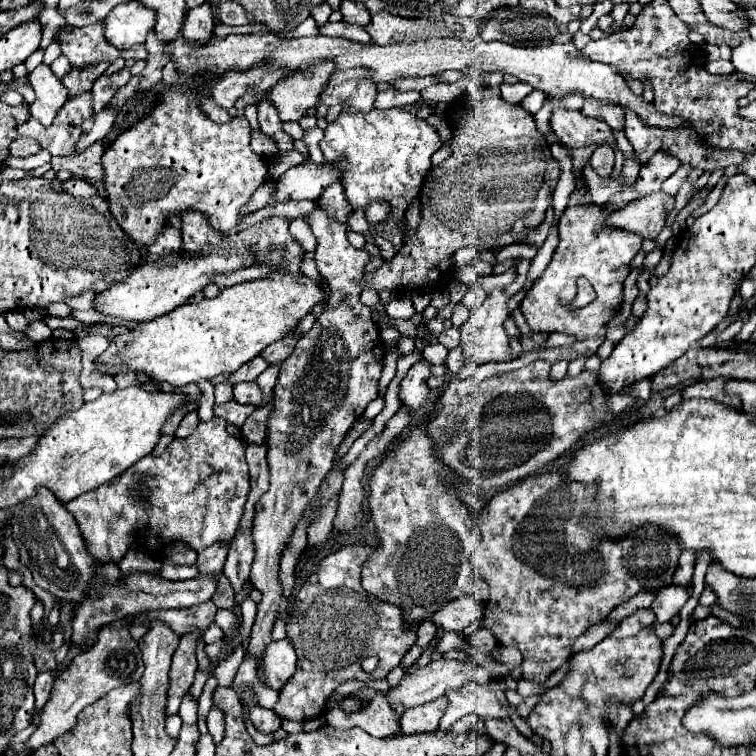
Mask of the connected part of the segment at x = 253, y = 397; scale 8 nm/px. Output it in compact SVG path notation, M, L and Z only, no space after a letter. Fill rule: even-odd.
M241 382L233 386L233 400L239 404L259 404L261 402L261 390L255 382Z

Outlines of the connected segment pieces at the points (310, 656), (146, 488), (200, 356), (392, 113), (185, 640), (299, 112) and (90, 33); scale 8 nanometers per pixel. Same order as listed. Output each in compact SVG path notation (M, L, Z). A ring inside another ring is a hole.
M345 546L329 554L295 594L287 622L287 638L297 652L297 672L287 680L273 706L273 712L281 720L305 722L317 718L323 714L327 698L339 684L353 678L385 678L415 644L415 628L405 628L401 608L383 604L361 588L361 566L371 550L369 546ZM367 656L379 658L377 670L369 674L361 668L361 660Z
M213 418L213 420L209 420L209 422L199 422L199 426L195 428L193 434L189 434L189 436L185 436L185 438L177 438L177 436L175 436L173 442L163 450L161 456L155 456L155 454L143 456L141 460L137 460L137 464L129 466L129 470L125 470L125 472L123 472L119 478L115 478L113 482L107 482L107 484L99 486L97 490L87 492L87 494L81 494L81 496L77 496L75 500L67 502L65 508L67 508L67 510L73 514L73 518L77 520L77 524L79 524L79 528L81 528L81 532L83 532L83 538L85 538L85 542L87 542L89 552L91 552L97 560L103 560L103 562L119 562L119 560L125 556L127 546L129 546L129 538L131 538L133 534L143 542L143 548L149 550L151 554L155 554L155 550L163 550L165 546L169 546L169 544L173 544L173 542L183 542L183 544L187 544L187 546L189 546L191 550L195 550L195 552L201 552L201 550L205 550L209 544L215 544L215 542L223 542L223 540L225 540L225 542L231 542L231 540L233 540L233 534L237 532L239 518L241 518L241 514L243 514L243 506L245 506L245 502L247 502L247 494L249 494L249 470L247 470L247 462L245 462L245 442L243 442L241 438L229 436L227 430L225 430L225 426L227 426L227 422L225 422L223 418Z
M293 276L241 282L221 290L215 298L183 304L165 316L139 324L127 334L115 336L109 348L97 358L95 370L99 370L99 366L109 366L113 370L99 372L115 374L115 366L123 366L123 372L145 372L149 378L169 382L175 388L189 382L211 380L219 374L231 374L271 342L281 340L293 330L321 298L323 290L307 276L299 282Z
M413 106L407 108L389 108L389 110L377 110L373 108L367 114L361 112L349 112L343 110L339 114L339 118L329 124L325 128L325 138L321 140L321 152L325 156L325 160L329 164L335 164L339 160L345 162L343 166L343 174L341 174L341 184L345 188L345 198L351 204L353 212L359 208L367 208L371 204L371 200L385 200L391 204L391 214L385 222L379 222L375 226L371 226L371 236L373 236L373 244L381 250L381 258L383 260L391 260L403 246L403 238L405 238L405 212L407 208L413 204L413 200L419 196L419 188L425 180L425 174L431 168L431 156L435 150L441 148L441 140L439 134L433 126L429 126L425 120L419 120L415 116Z
M199 630L185 634L173 654L171 670L169 670L169 704L165 706L165 714L173 716L179 710L183 694L193 684L193 676L197 670L197 658L195 658L195 644L199 638Z
M321 62L317 68L285 80L279 80L269 92L269 100L279 112L281 122L299 122L307 116L307 110L319 102L325 88L325 80L333 74L335 66L331 62Z
M102 20L83 28L71 28L69 24L65 24L57 30L55 42L61 44L61 54L69 60L73 68L97 66L99 62L115 62L117 58L123 58L123 60L147 58L143 44L139 44L137 48L129 48L125 52L113 48L103 38L104 26L105 20Z

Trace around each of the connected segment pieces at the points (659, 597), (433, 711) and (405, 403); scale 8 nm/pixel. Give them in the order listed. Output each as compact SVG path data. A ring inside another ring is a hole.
M671 584L667 588L661 588L655 594L655 600L651 604L651 610L657 616L657 622L669 622L675 614L679 614L679 610L687 602L687 598L689 598L689 594L687 594L685 586Z
M437 698L433 702L415 706L411 710L407 710L401 718L399 718L399 726L401 726L401 734L419 734L419 732L433 732L435 728L439 728L439 720L445 714L447 708L447 698Z
M427 360L415 362L407 376L399 384L399 402L403 408L407 408L411 414L419 412L429 396L427 378L431 376L431 364Z

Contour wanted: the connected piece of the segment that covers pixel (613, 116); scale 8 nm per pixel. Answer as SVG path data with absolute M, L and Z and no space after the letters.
M587 100L587 110L581 110L581 112L583 112L583 116L607 122L613 130L621 130L621 132L625 130L625 112L619 106Z

